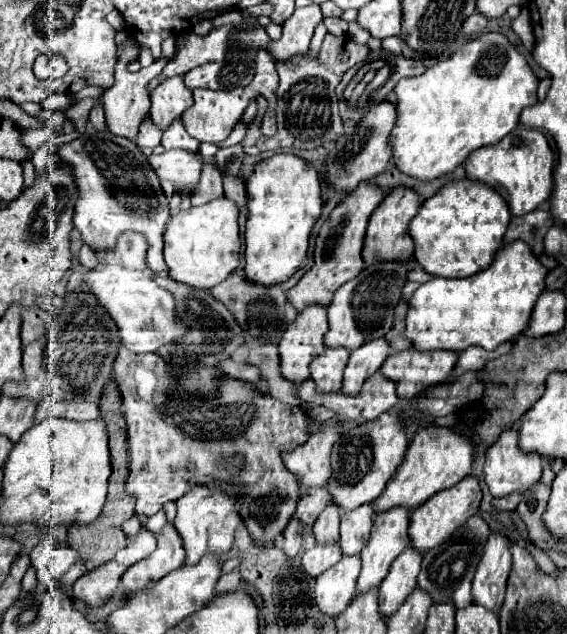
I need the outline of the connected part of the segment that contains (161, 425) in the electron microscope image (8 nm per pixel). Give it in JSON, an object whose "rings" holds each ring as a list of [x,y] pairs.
{"rings":[[[119,347],[119,353],[115,357],[115,363],[113,363],[113,381],[117,383],[117,389],[121,393],[121,407],[119,411],[123,413],[125,417],[125,423],[127,423],[127,445],[129,445],[129,477],[127,477],[127,485],[125,485],[125,493],[129,497],[135,499],[135,513],[137,515],[153,515],[157,511],[163,509],[163,505],[167,501],[177,501],[181,495],[185,495],[189,489],[193,489],[195,485],[215,485],[219,487],[223,493],[235,497],[235,509],[237,513],[241,515],[241,519],[245,521],[249,533],[251,533],[251,539],[255,541],[257,547],[269,547],[277,541],[277,537],[285,531],[289,519],[293,517],[295,513],[295,501],[299,499],[299,481],[295,481],[295,475],[293,473],[287,473],[287,467],[283,465],[281,461],[281,451],[293,451],[295,447],[303,445],[307,441],[307,415],[299,409],[299,407],[291,407],[287,403],[281,403],[277,401],[275,397],[267,395],[267,393],[259,393],[259,391],[253,391],[251,385],[243,383],[243,381],[237,381],[237,379],[231,379],[231,377],[225,377],[219,387],[217,387],[217,395],[211,397],[211,399],[189,399],[189,401],[181,401],[181,403],[175,403],[171,393],[171,377],[167,373],[167,363],[155,355],[155,353],[131,353],[129,349],[123,349]]]}

